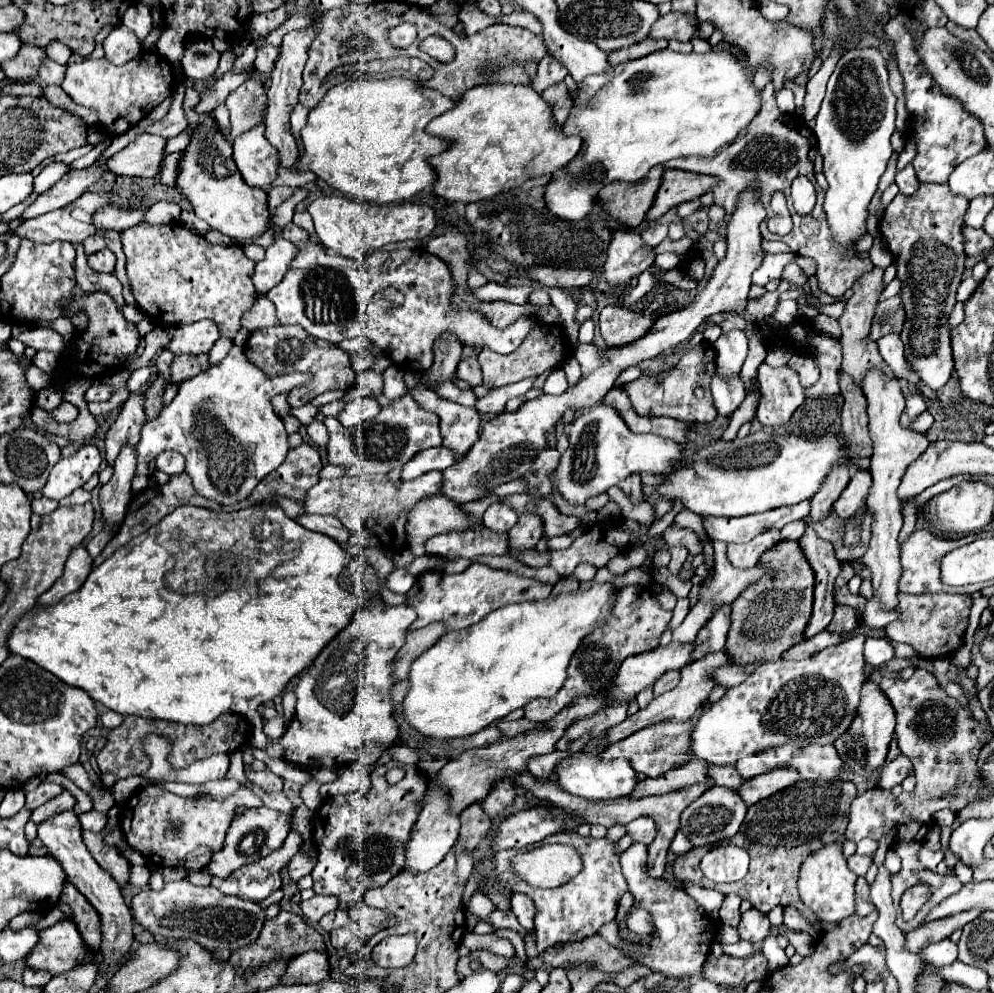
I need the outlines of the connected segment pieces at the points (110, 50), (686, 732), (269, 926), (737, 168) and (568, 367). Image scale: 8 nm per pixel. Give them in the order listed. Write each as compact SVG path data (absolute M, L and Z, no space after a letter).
M124 25L114 27L110 35L104 39L102 47L106 51L106 59L112 61L114 65L124 65L142 51L142 45L138 43L136 35Z
M696 715L684 723L676 723L676 721L666 721L666 723L658 723L658 725L652 725L652 727L646 727L646 729L640 729L636 731L634 735L610 745L602 755L600 759L604 761L610 761L610 759L626 759L638 773L646 775L646 777L660 777L662 773L670 771L670 769L676 769L680 765L684 765L686 761L692 759L692 749L690 749L690 733L692 733L692 727L696 723Z
M280 911L274 919L266 919L260 939L256 939L256 943L252 943L250 947L244 947L242 951L232 953L228 961L236 967L252 967L252 971L254 971L258 967L264 967L264 963L272 963L274 959L290 959L290 957L296 957L310 949L324 951L324 947L326 945L322 941L322 935L314 927L310 927L302 917L288 913L288 911Z
M770 83L760 91L760 97L762 97L762 109L758 111L758 117L754 117L754 121L750 121L750 125L730 145L724 145L716 153L716 157L710 157L710 159L682 157L682 159L664 163L664 169L682 169L682 171L716 177L718 185L714 185L714 189L712 189L714 203L724 207L728 215L732 215L736 209L738 193L752 183L760 183L762 203L768 203L768 197L774 191L782 191L790 201L790 183L794 181L794 177L798 177L802 173L812 183L816 183L812 167L814 167L814 157L816 157L818 145L816 145L816 137L814 137L812 129L804 121L804 135L802 135L802 117L798 117L798 115L786 117L776 107L774 89Z
M570 358L562 365L562 369L566 374L568 385L575 386L581 377L580 365L575 358Z

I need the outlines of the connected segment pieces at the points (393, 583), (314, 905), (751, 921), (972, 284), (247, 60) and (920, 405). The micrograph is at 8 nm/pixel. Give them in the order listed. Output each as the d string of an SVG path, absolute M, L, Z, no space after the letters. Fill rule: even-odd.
M392 572L388 576L387 587L396 593L406 593L416 582L416 577L408 572Z
M314 895L308 901L300 901L300 909L302 909L302 915L306 917L306 921L318 923L326 913L338 909L338 901L336 901L336 897Z
M750 909L746 913L742 913L742 921L738 925L738 935L744 941L750 943L760 943L770 935L770 921L764 913L760 913L758 909Z
M964 279L964 281L960 283L960 287L958 287L956 301L966 301L966 299L972 295L974 289L976 289L976 281L974 281L974 279Z
M251 43L243 52L243 54L237 58L234 63L233 71L235 73L241 73L252 69L254 67L254 60L256 58L257 44Z
M918 393L918 395L906 395L906 407L904 407L902 417L900 417L902 427L910 427L910 423L912 423L922 411L926 411L924 397L922 397L920 393Z

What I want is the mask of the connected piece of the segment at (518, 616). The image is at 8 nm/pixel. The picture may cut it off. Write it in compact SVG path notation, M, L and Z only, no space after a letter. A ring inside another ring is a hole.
M596 583L588 591L562 593L542 601L510 603L498 611L492 611L480 623L470 629L452 631L442 635L428 651L424 651L410 669L408 693L402 701L404 721L426 737L454 739L468 737L494 721L506 717L510 711L524 707L538 697L554 697L566 679L566 667L584 635L594 625L604 623L612 615L612 583Z

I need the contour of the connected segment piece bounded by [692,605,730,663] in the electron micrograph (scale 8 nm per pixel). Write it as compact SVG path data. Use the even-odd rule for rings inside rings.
M722 605L716 615L700 629L700 633L694 639L694 653L692 663L724 649L726 635L730 629L730 605Z

